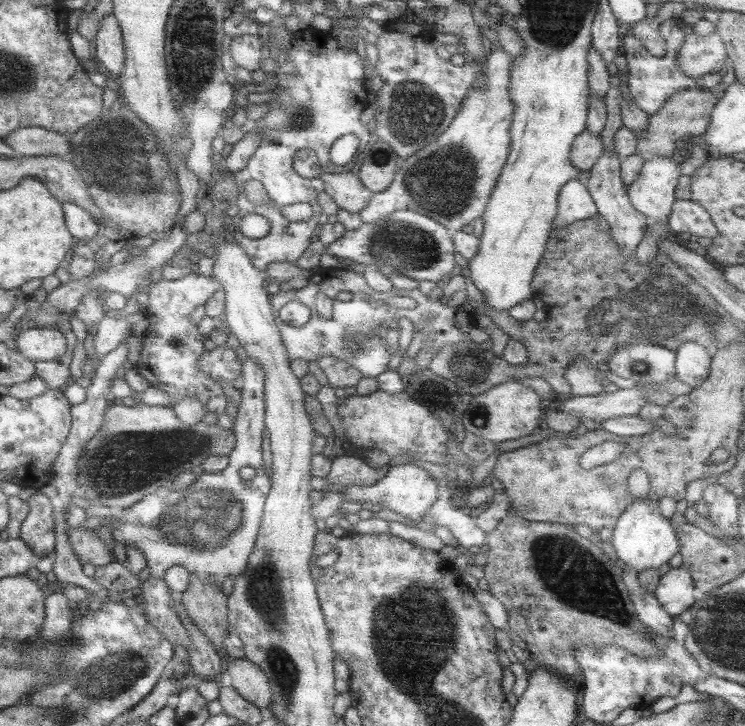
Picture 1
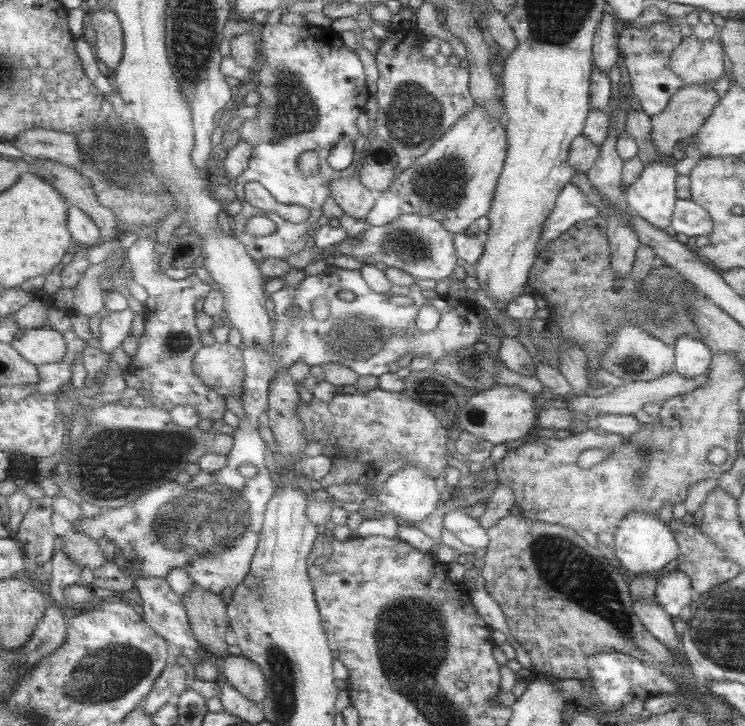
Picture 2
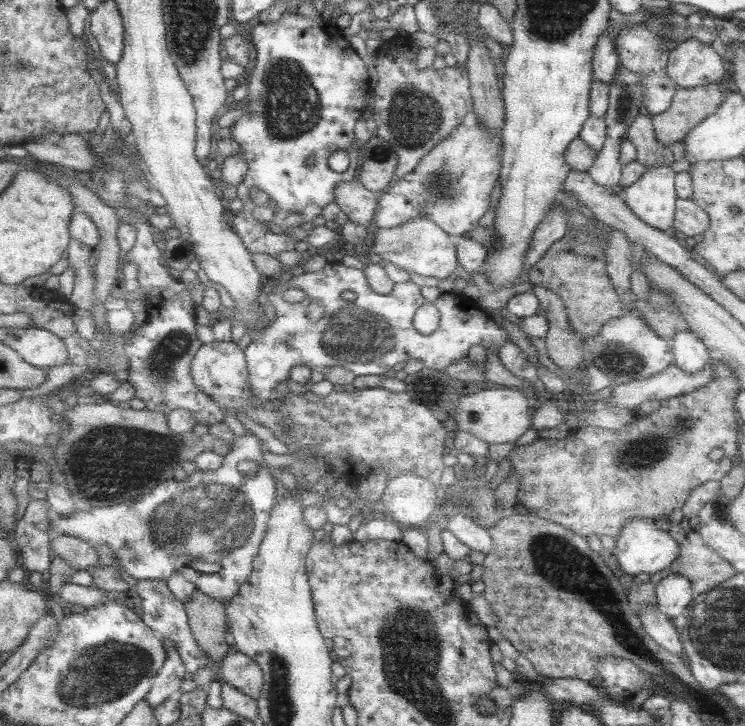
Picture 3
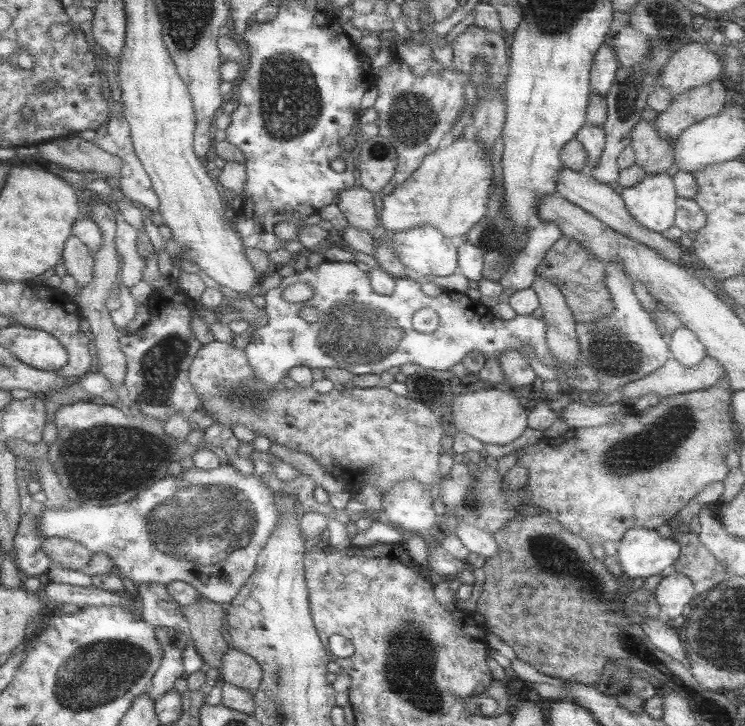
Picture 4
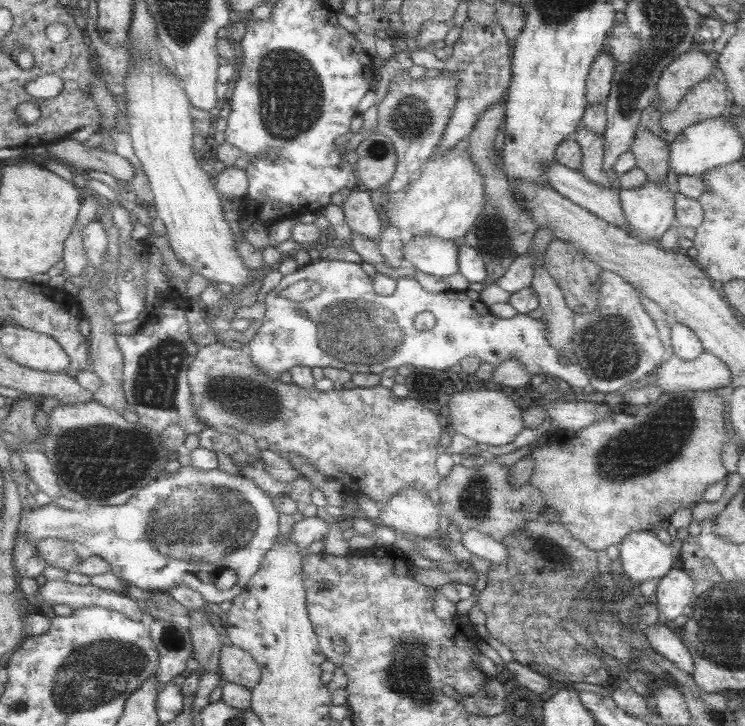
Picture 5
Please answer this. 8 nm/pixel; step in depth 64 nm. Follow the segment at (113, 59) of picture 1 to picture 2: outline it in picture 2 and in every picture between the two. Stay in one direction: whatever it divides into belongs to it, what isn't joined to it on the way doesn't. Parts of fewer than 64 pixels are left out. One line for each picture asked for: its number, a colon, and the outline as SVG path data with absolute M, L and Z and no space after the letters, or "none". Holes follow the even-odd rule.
2: M103 10L91 14L97 32L97 62L103 70L117 72L125 58L125 30L115 10Z

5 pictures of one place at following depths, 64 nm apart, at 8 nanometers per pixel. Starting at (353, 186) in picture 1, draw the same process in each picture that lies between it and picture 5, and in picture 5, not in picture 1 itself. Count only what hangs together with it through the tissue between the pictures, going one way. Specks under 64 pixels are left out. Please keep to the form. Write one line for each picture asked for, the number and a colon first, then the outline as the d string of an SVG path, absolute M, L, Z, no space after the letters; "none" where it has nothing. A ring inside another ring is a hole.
2: M337 176L331 178L331 196L353 218L365 220L377 206L377 192L369 190L359 176Z
3: M351 180L337 186L337 200L349 220L371 228L379 208L379 194L369 190L363 182Z
4: M363 186L341 190L337 206L343 210L343 214L349 218L349 224L355 228L361 228L373 234L375 228L381 226L381 218L377 218L373 192Z
5: M351 190L345 196L343 208L345 208L347 224L351 226L351 230L367 238L379 240L379 234L383 234L385 230L385 222L381 220L381 214L377 212L369 190Z

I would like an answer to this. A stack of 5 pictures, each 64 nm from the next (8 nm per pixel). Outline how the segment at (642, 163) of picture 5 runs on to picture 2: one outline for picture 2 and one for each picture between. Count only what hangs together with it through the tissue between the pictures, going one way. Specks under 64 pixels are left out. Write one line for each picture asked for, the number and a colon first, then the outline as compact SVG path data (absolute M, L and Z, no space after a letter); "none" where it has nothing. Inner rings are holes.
2: M631 110L627 112L625 116L625 132L635 138L637 142L637 156L641 158L643 164L649 164L653 160L673 160L671 156L669 158L663 158L655 152L655 148L651 146L651 116L645 114L645 112L637 112L637 110Z
3: M637 116L625 132L627 140L635 144L637 156L635 162L639 162L645 168L653 168L653 166L671 166L675 160L669 152L667 146L659 144L655 140L655 130L653 130L653 122L649 116Z
4: M639 120L631 132L629 132L629 146L635 154L635 164L645 170L645 174L657 174L663 170L669 170L669 166L675 162L673 148L669 142L661 140L657 136L657 130L651 122Z

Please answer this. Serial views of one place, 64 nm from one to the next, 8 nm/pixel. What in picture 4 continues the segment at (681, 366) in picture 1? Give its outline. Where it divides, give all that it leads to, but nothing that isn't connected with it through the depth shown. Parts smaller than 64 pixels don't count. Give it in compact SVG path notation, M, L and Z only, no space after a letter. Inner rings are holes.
M677 328L671 334L669 354L671 360L675 360L683 368L695 368L697 364L703 362L703 358L707 358L703 346L697 342L697 336L685 328Z

